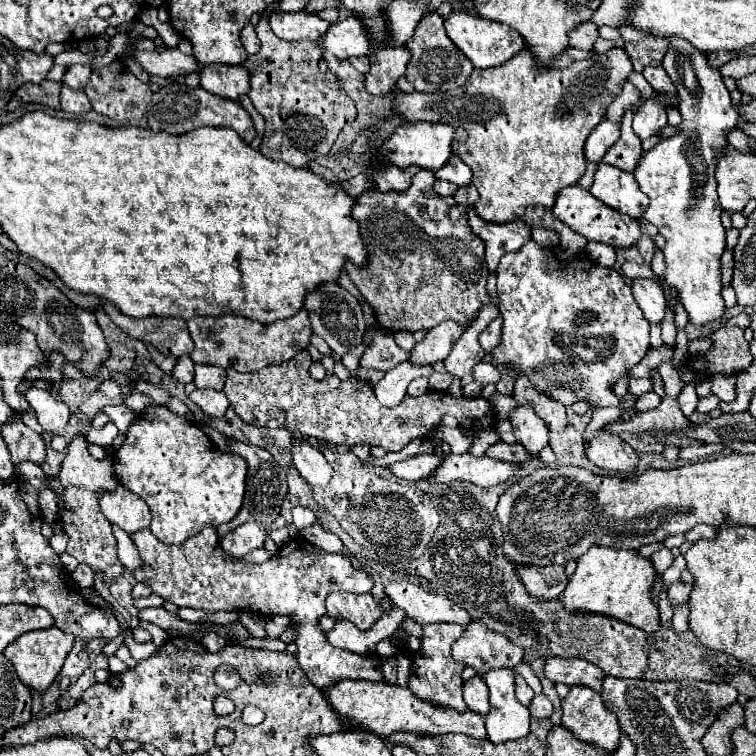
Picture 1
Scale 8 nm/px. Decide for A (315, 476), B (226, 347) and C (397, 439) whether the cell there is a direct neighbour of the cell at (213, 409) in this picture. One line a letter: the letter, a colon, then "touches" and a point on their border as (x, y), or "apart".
A: apart
B: apart
C: touches (227, 398)

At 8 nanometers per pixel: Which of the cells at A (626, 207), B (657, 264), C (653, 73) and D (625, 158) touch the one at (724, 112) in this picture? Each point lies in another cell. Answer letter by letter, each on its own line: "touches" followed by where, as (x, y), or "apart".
A: touches (642, 192)
B: touches (665, 265)
C: touches (670, 78)
D: touches (636, 165)

